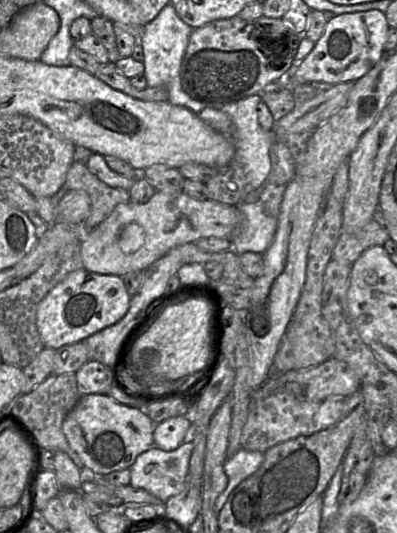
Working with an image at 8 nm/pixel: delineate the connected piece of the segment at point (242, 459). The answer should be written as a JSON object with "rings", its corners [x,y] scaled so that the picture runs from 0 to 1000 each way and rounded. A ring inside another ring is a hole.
{"rings":[[[605,842],[587,857],[564,869],[564,886],[574,897],[567,919],[542,940],[542,961],[549,966],[582,923],[620,897],[642,887],[665,865],[665,850]]]}

